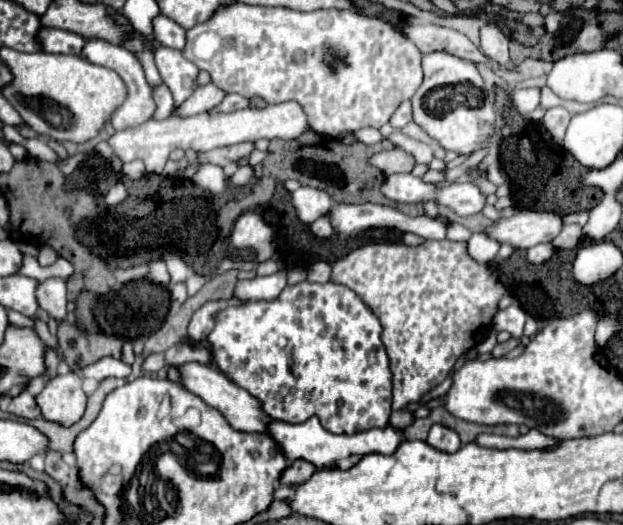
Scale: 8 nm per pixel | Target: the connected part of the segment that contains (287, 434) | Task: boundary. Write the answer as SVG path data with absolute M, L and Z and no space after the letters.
M311 417L311 419L307 419L305 423L299 423L299 425L269 421L265 433L279 445L285 459L291 459L291 461L305 459L305 461L313 463L315 467L319 467L319 465L343 465L343 469L349 469L351 465L355 465L355 461L359 461L359 457L363 457L367 453L391 455L399 447L399 443L403 441L403 433L393 431L391 425L387 429L367 429L367 431L355 433L351 437L335 435L335 433L329 433L327 429L323 429L319 425L317 417Z

